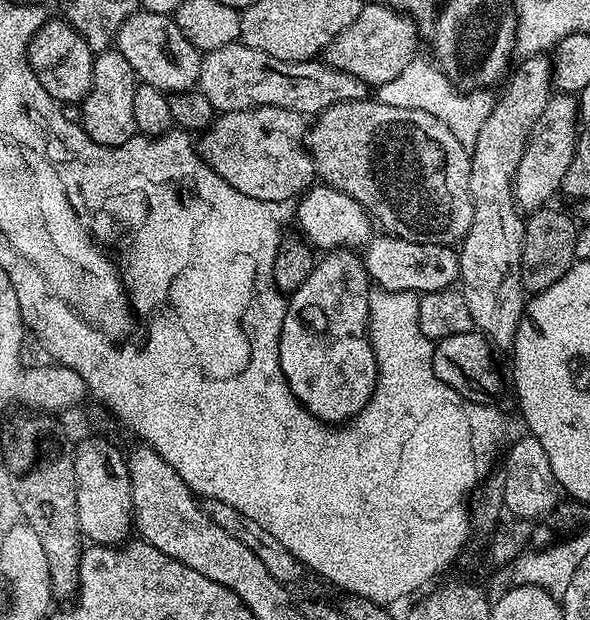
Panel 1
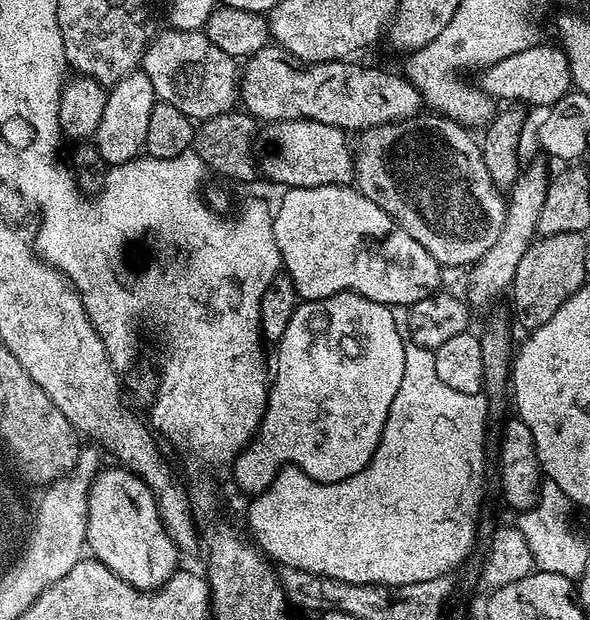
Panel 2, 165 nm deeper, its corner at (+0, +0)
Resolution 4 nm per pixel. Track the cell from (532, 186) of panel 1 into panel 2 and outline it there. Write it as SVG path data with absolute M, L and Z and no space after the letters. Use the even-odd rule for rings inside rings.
M540 160L534 161L533 164L525 163L521 167L520 177L512 183L506 196L508 217L502 226L502 234L498 234L498 242L494 242L494 246L486 250L486 254L482 254L482 258L471 265L466 300L473 309L486 307L495 292L507 293L511 289L518 262L537 239L538 218L542 214L542 202L546 202L550 183L550 171L548 172L547 166L543 164L545 161Z

